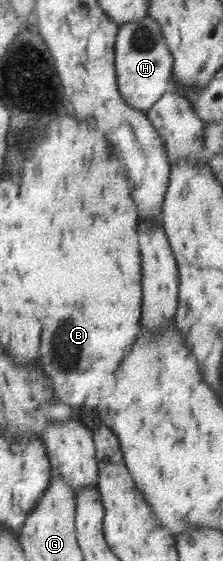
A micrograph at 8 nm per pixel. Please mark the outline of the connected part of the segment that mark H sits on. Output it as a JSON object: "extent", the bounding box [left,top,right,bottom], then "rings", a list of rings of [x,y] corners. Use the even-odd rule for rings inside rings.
{"extent":[114,16,173,116],"rings":[[[147,16],[139,20],[123,23],[118,28],[114,46],[114,65],[117,85],[123,101],[133,109],[141,109],[145,116],[149,108],[172,89],[173,55],[169,51],[161,25]]]}

